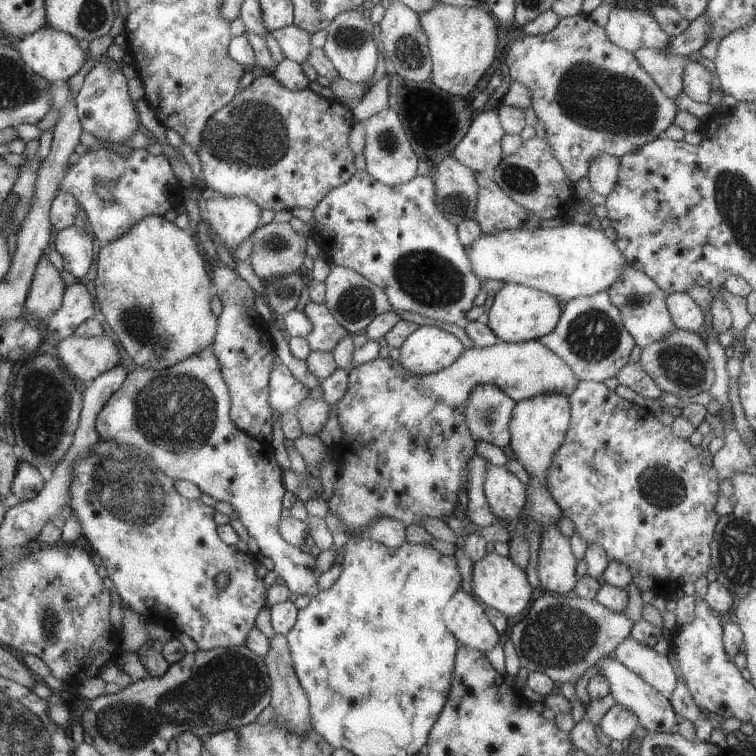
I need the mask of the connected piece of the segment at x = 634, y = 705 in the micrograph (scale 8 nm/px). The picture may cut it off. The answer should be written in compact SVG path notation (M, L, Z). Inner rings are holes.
M614 656L602 658L597 663L600 668L599 674L606 678L608 684L610 684L610 694L616 699L617 703L622 704L625 708L628 708L630 712L636 714L636 718L639 720L639 724L646 729L646 731L656 733L677 733L678 724L680 724L682 718L674 712L670 700L647 684L640 676L637 676L629 670L624 664L621 664Z

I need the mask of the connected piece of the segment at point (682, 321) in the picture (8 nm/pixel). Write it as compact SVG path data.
M680 292L668 295L666 305L672 322L678 329L700 334L699 330L705 322L705 313L688 293Z

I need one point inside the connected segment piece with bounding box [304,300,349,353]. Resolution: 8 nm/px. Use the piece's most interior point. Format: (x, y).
(326, 334)

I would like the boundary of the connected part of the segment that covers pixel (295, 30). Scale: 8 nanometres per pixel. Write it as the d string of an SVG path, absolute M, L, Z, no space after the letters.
M289 25L271 32L284 55L300 64L308 62L312 50L311 35L298 26Z

